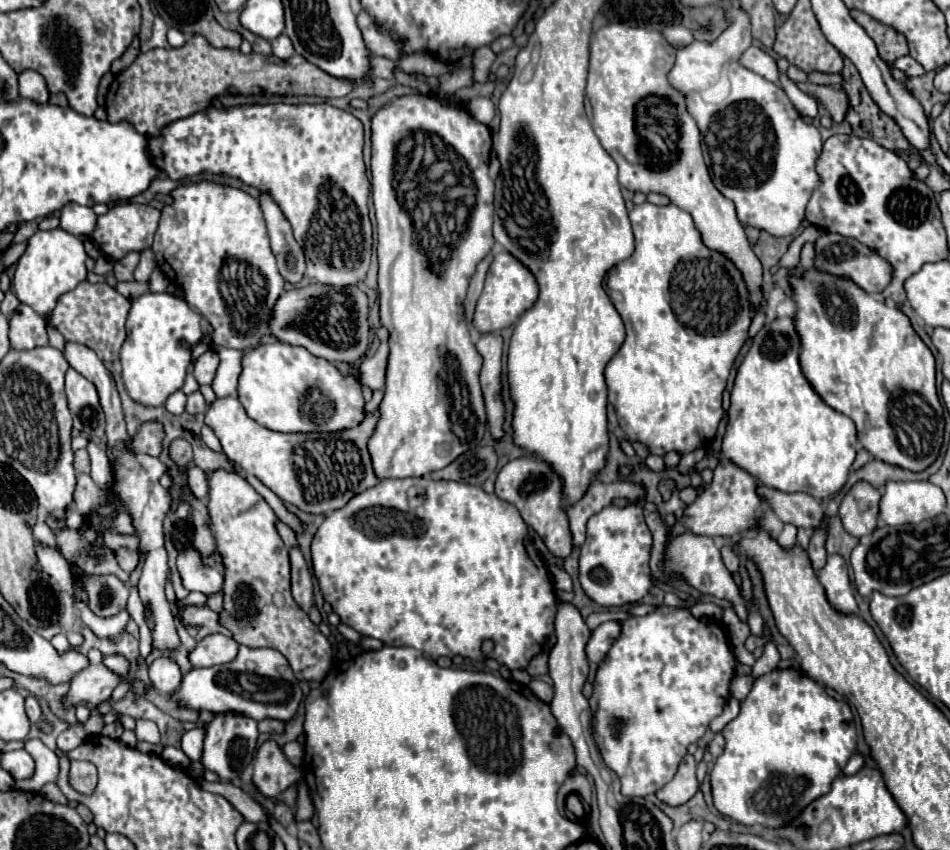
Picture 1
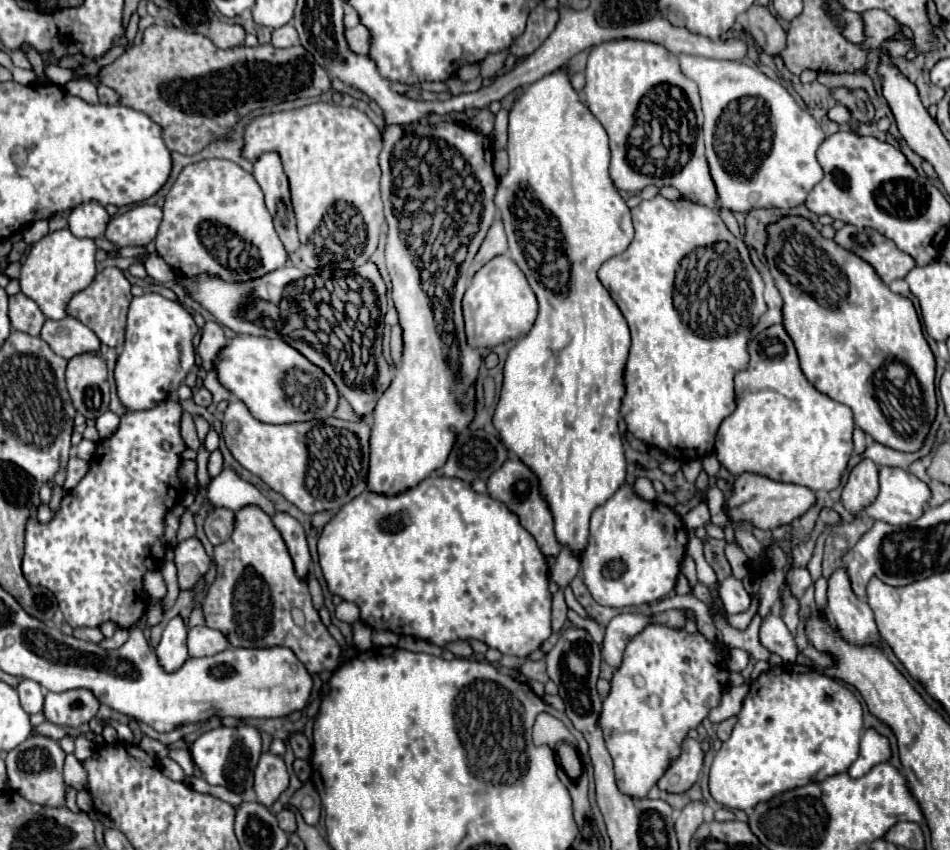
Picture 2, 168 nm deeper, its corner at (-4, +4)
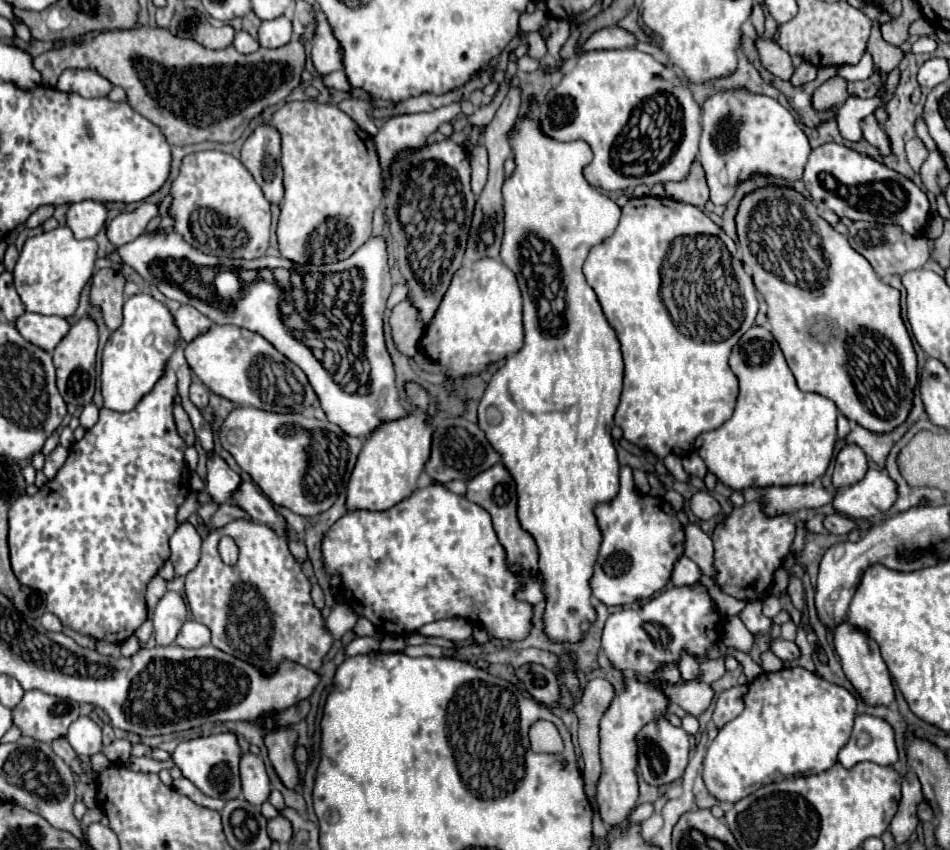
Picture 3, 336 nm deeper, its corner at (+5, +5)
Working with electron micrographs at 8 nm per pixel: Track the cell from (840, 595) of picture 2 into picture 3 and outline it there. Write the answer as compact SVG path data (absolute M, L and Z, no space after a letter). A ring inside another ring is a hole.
M849 622L835 626L831 630L831 634L833 634L841 664L843 664L843 672L845 672L847 680L853 684L853 688L857 690L857 694L861 696L861 700L869 706L879 706L879 704L891 706L895 702L895 690L893 690L889 670L887 670L887 666L879 654L879 646L865 632L853 628Z

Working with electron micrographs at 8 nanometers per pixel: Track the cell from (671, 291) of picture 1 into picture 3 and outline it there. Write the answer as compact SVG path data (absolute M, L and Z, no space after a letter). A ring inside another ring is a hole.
M645 196L645 198L633 198L633 200L629 200L621 210L623 210L623 214L621 214L621 220L619 220L619 226L615 228L615 232L609 238L605 238L601 244L593 246L589 250L589 256L587 256L585 264L583 264L583 274L587 278L587 284L595 290L597 300L599 300L599 304L603 308L603 314L605 314L607 322L611 324L611 328L615 330L619 342L621 342L623 360L625 360L625 384L623 384L621 402L617 406L617 412L615 412L615 420L613 422L623 430L623 438L625 440L629 440L631 444L639 446L641 450L647 450L647 452L655 454L657 458L665 458L669 454L687 456L693 450L695 436L699 436L701 432L719 428L733 414L739 388L737 388L737 378L731 372L727 360L729 360L731 348L737 344L737 340L753 326L753 320L757 316L759 302L755 298L755 288L751 286L751 278L747 274L743 276L743 272L737 272L733 268L733 255L737 251L736 244L703 210L699 210L697 206L691 206L691 204L685 204L685 202L675 202L675 200L671 202L669 198Z

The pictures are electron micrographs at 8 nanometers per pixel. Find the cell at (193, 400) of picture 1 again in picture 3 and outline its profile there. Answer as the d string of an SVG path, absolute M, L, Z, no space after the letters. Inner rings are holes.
M193 382L191 384L191 392L189 392L189 398L191 398L191 402L199 408L199 410L203 410L207 404L209 404L209 388L207 386L203 386L201 382Z

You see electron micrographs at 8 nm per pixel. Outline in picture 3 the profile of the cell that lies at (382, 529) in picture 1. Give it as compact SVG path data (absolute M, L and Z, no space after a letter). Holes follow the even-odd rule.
M441 484L415 490L409 498L385 512L361 510L345 514L327 532L323 556L327 572L341 574L345 602L383 634L407 636L427 622L455 616L479 620L491 638L501 640L523 640L531 630L533 608L515 598L521 576L507 572L507 560L491 526L491 516Z

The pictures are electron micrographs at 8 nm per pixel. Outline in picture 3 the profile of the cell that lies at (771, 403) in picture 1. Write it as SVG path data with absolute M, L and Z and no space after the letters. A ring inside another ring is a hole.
M751 326L741 340L733 346L729 366L739 380L739 398L733 416L717 430L699 434L695 438L695 452L703 458L707 470L717 476L719 482L731 490L745 488L769 488L769 486L793 486L813 484L821 478L831 462L835 436L837 436L837 406L821 394L801 392L795 378L783 358L783 352L771 332L765 326Z

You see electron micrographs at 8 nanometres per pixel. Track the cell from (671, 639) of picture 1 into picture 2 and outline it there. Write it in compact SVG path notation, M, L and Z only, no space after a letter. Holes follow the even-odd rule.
M650 623L628 641L622 665L614 671L610 693L604 697L600 713L600 727L608 753L612 755L616 783L620 785L622 793L646 797L646 793L666 773L670 763L680 755L688 731L698 729L698 725L708 717L710 709L720 705L728 679L730 671L726 665L726 653L716 643L708 641L700 631L688 633L686 629L674 629L664 623Z

